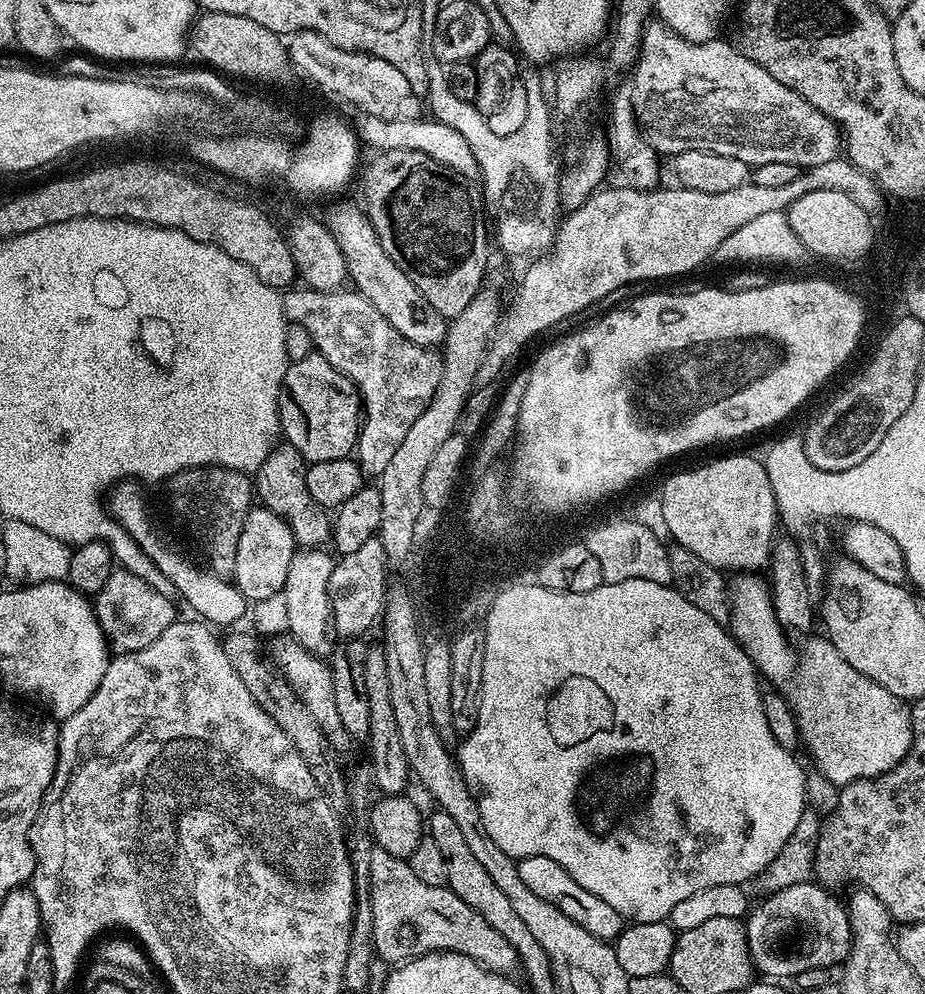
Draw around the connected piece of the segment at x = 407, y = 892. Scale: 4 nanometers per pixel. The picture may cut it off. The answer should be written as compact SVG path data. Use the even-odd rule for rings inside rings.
M373 847L370 854L370 886L372 897L372 931L371 943L377 957L388 963L388 966L399 966L407 960L425 956L428 952L457 952L474 958L484 968L497 972L499 976L511 977L512 971L520 968L520 956L458 894L445 886L426 886L414 878L414 870L410 870L407 860L399 860L394 854L386 854L386 850Z

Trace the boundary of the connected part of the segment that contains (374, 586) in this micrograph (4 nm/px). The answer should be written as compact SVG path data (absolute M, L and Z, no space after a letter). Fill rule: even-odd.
M372 537L369 541L365 543L365 545L361 545L360 549L354 550L353 553L340 556L336 560L335 568L331 571L330 574L330 586L328 587L328 593L332 598L332 621L333 621L333 629L335 633L339 636L356 636L352 638L358 638L360 634L368 631L376 621L379 621L379 618L383 615L383 606L384 606L384 599L387 596L387 585L388 585L388 578L386 578L386 570L388 570L388 563L385 556L385 550L383 548L383 544L381 543L379 537Z

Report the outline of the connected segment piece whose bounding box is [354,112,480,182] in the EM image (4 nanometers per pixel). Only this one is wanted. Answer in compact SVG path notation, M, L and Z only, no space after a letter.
M360 112L354 120L354 129L361 145L369 144L377 153L390 150L418 150L422 154L430 154L436 162L442 162L451 172L456 172L469 182L479 181L480 167L474 158L474 150L470 150L470 142L454 130L454 126L446 126L435 118L378 118L374 114Z

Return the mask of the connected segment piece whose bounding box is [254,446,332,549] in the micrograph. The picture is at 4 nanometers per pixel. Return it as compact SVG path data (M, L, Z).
M277 446L254 473L254 492L259 503L286 521L301 549L327 545L332 538L332 520L329 513L310 498L305 471L306 461L297 448Z

